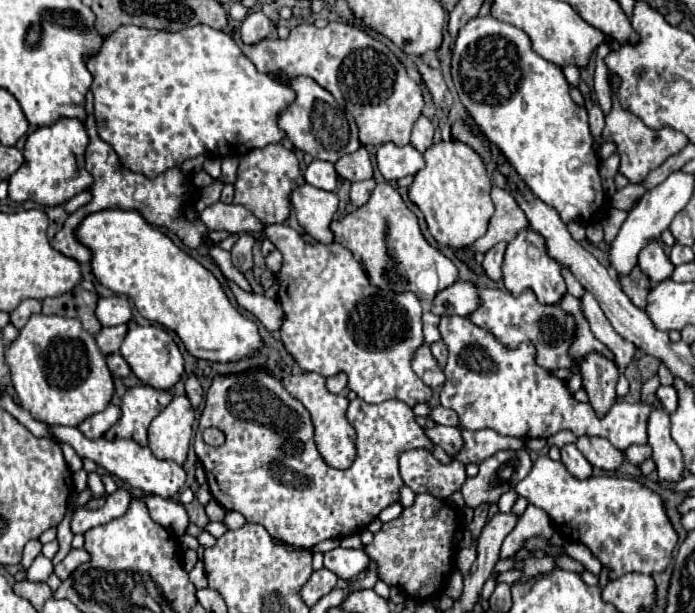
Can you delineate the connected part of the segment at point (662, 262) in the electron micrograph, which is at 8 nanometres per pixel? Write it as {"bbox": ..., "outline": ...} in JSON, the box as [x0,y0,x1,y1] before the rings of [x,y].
{"bbox":[639,239,673,283],"outline":[[[657,239],[649,241],[641,251],[639,251],[639,267],[645,275],[649,275],[649,279],[653,283],[659,283],[659,281],[665,281],[671,277],[673,273],[673,263],[669,261],[669,257],[663,253],[661,249],[661,243]]]}

